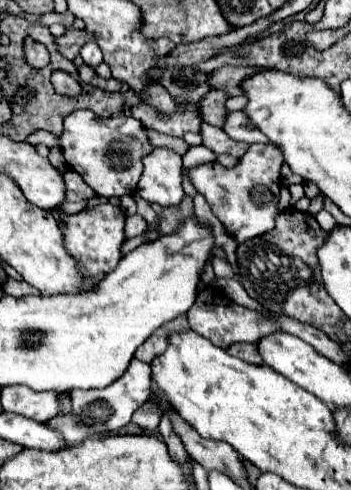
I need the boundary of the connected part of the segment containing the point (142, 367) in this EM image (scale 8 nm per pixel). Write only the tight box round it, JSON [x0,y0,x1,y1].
[47,357,151,447]

